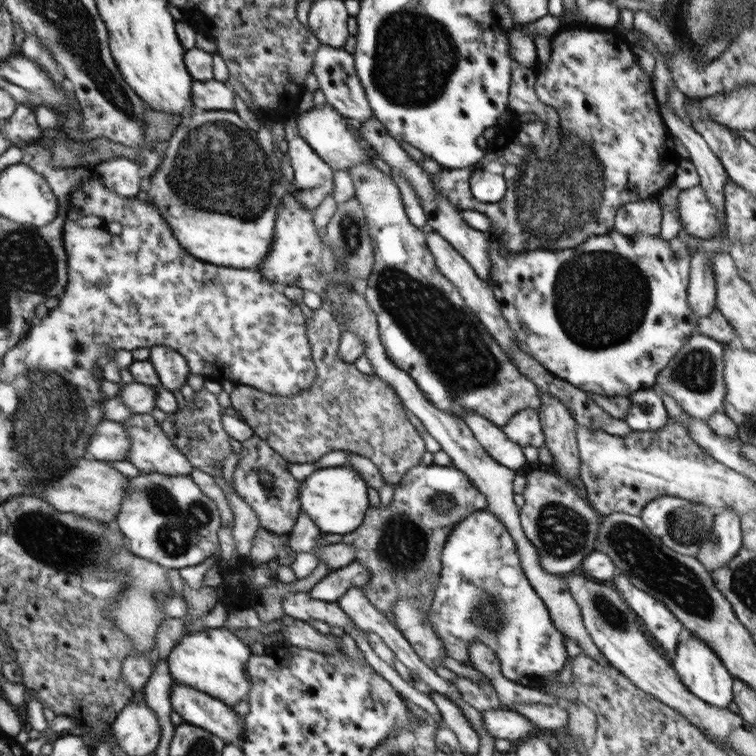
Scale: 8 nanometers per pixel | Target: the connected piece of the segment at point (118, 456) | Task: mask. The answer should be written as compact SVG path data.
M104 419L104 424L100 424L100 428L95 429L96 436L92 438L92 444L87 444L87 452L92 459L127 460L130 443L121 422Z

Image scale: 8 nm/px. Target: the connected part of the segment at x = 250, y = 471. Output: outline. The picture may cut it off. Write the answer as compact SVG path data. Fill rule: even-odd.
M252 435L248 440L241 442L239 460L233 473L233 489L241 496L252 510L257 514L260 526L276 535L288 535L292 533L293 526L299 517L301 504L299 501L300 481L296 480L289 472L290 461L280 456L264 439ZM267 470L273 476L273 488L270 494L262 486L259 472Z

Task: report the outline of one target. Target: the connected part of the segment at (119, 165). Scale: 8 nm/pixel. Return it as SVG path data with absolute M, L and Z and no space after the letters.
M114 158L95 165L95 174L112 192L124 198L142 195L140 190L140 164L128 158Z

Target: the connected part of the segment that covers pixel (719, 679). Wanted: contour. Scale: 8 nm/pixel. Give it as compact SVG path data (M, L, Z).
M691 634L686 641L679 641L672 662L684 686L694 696L716 708L728 709L728 704L733 701L734 677L722 664L720 657L703 640Z

